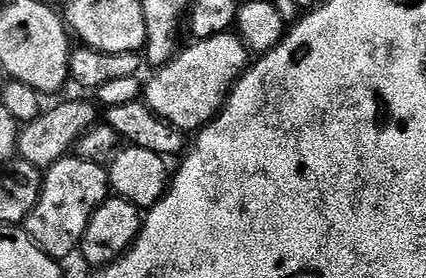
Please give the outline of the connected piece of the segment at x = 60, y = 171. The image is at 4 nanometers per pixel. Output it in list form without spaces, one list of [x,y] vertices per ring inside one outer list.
[[[77,155],[61,157],[55,165],[51,165],[49,169],[45,170],[40,199],[36,203],[32,215],[28,215],[28,219],[24,222],[26,234],[47,255],[55,259],[63,259],[62,257],[68,256],[73,249],[75,252],[81,246],[84,239],[84,231],[88,231],[88,223],[92,219],[92,215],[106,202],[107,197],[111,196],[111,193],[110,174],[103,166],[96,163],[88,163]]]

